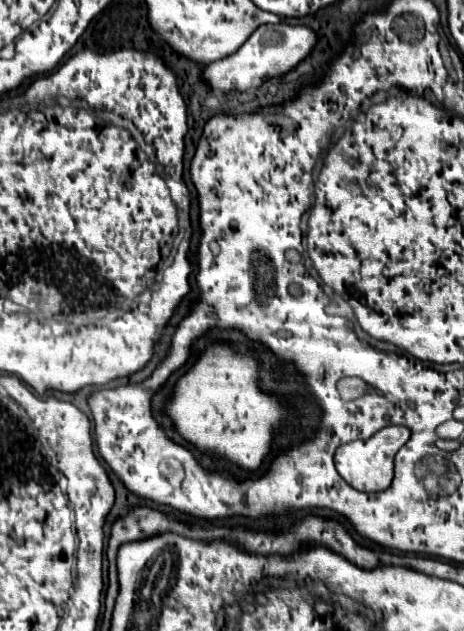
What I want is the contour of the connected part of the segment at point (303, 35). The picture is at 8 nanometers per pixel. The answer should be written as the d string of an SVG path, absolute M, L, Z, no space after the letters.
M262 24L258 30L252 32L252 36L236 50L236 54L230 54L228 58L220 58L220 62L212 62L204 68L204 80L220 90L248 90L258 88L264 80L286 74L292 70L300 60L308 56L312 46L316 44L316 34L306 26L288 26L288 24Z

